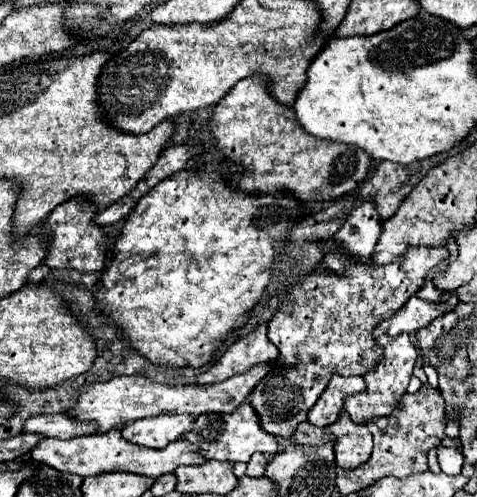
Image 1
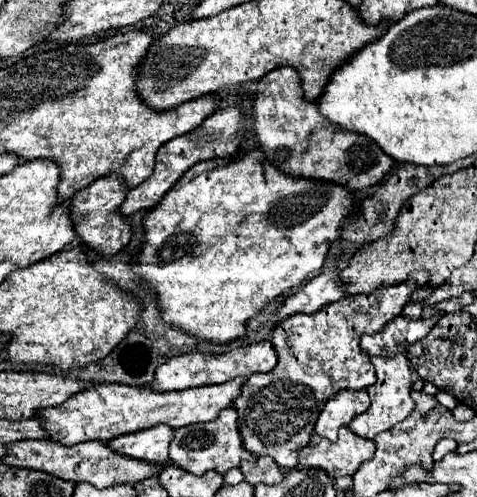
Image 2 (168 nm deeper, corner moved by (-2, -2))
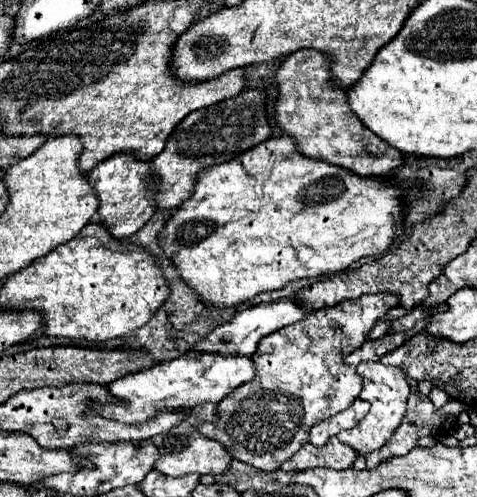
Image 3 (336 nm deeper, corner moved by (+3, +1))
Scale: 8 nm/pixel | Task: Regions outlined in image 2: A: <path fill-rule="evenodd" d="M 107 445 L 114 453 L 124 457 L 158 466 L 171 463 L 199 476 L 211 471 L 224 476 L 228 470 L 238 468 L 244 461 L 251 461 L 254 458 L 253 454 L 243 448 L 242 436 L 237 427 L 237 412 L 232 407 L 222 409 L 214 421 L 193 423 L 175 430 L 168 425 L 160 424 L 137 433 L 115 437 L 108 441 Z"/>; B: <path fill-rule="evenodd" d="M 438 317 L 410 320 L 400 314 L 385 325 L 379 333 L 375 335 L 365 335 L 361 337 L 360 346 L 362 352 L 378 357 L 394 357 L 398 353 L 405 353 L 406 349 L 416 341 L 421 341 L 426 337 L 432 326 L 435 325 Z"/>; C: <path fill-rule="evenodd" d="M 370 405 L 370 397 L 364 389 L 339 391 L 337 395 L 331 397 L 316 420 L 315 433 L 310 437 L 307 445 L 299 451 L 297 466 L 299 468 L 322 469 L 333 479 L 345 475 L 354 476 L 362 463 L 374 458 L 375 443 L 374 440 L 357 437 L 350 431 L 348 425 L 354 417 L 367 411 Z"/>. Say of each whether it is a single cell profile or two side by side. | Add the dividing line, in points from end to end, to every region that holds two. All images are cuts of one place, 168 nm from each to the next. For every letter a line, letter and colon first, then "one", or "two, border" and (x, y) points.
A: two, border (174, 430), (172, 432), (173, 437), (168, 446), (170, 462)
B: one
C: two, border (347, 426), (342, 426), (338, 430), (336, 440), (333, 442), (315, 433)

